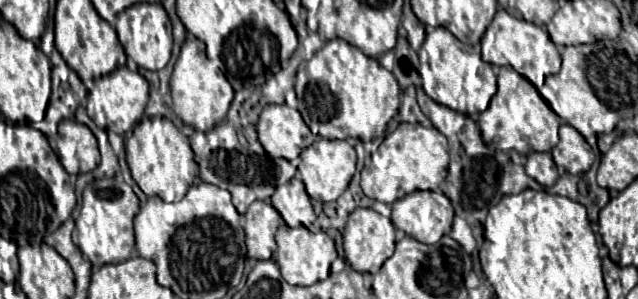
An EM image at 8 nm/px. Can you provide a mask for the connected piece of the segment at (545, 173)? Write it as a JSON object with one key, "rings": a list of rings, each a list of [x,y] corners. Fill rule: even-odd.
{"rings":[[[530,152],[526,158],[526,174],[540,186],[550,186],[558,180],[558,170],[550,152]]]}

